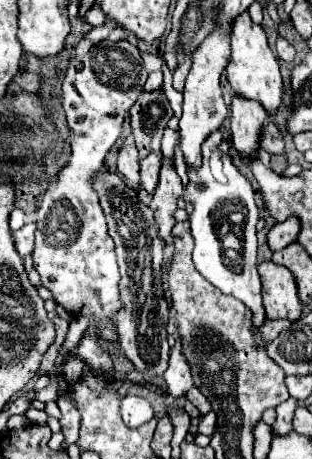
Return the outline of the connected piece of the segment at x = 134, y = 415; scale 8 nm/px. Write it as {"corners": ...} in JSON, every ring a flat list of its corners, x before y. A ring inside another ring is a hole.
{"corners":[[124,396,120,404,120,414,128,428,138,428,150,418,154,418,154,410,150,402,142,396]]}

